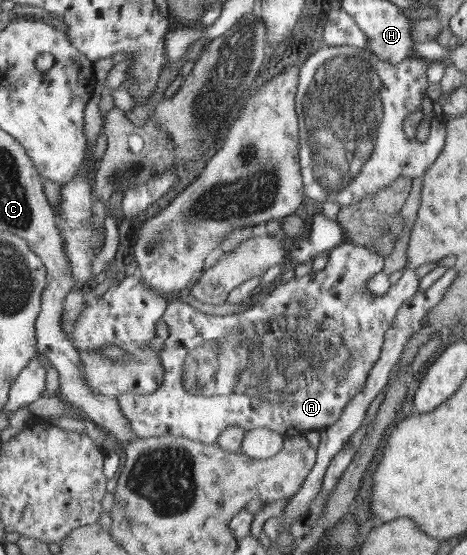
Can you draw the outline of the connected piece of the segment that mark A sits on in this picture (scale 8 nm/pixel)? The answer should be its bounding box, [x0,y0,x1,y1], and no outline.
[118,241,438,444]

